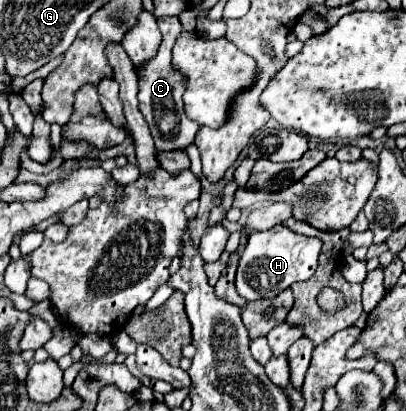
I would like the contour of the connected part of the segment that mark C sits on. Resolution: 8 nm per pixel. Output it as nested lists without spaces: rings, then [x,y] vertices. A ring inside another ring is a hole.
[[[159,17],[157,23],[163,33],[163,43],[155,59],[147,61],[145,67],[139,69],[139,109],[151,129],[157,151],[179,151],[179,149],[185,151],[189,145],[193,145],[199,125],[191,121],[183,111],[181,95],[183,95],[185,83],[183,83],[183,77],[171,67],[171,49],[181,33],[181,25],[177,17]],[[175,127],[177,127],[177,135],[175,135]]]

